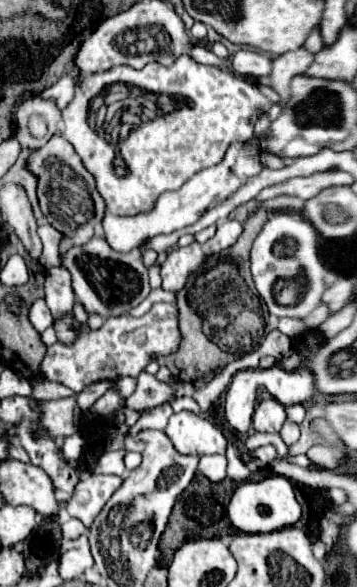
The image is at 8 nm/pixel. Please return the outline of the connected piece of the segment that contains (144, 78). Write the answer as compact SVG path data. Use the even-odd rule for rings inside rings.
M177 59L173 67L149 63L149 67L143 67L141 71L133 71L131 67L113 67L101 75L89 75L79 83L73 101L63 109L63 135L69 143L73 143L81 163L95 177L97 189L107 203L107 211L115 215L137 215L145 211L145 207L153 207L153 199L157 199L157 195L181 187L201 169L221 163L231 143L249 143L253 139L257 119L269 109L271 101L265 99L265 95L261 95L261 91L249 81L217 67L193 63L191 59ZM113 83L133 85L153 93L155 99L179 99L179 103L173 111L141 123L125 141L115 145L89 125L91 99ZM117 151L125 163L123 175L115 175Z

